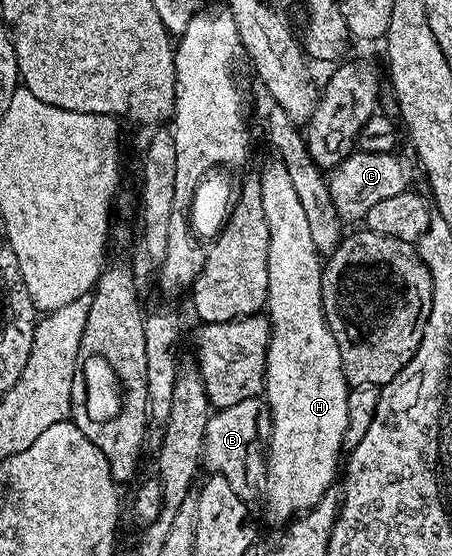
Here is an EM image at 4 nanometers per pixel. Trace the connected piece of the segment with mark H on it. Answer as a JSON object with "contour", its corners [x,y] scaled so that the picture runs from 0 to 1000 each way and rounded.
{"contour":[[[604,282],[604,288],[597,290],[595,295],[588,297],[586,302],[573,309],[573,320],[577,324],[577,353],[582,354],[582,390],[591,390],[591,412],[595,414],[595,446],[591,448],[591,505],[595,507],[595,534],[591,540],[591,572],[595,576],[595,626],[591,628],[591,649],[586,651],[586,701],[582,705],[582,716],[593,730],[595,736],[595,761],[600,766],[593,770],[595,775],[595,820],[584,820],[582,826],[582,840],[586,833],[586,876],[582,869],[582,890],[586,883],[586,933],[595,941],[622,941],[619,944],[637,942],[642,937],[657,932],[659,926],[684,919],[704,905],[715,892],[719,892],[719,885],[730,881],[739,874],[741,863],[748,860],[750,854],[750,835],[757,831],[759,826],[759,813],[754,809],[754,802],[759,800],[759,772],[768,772],[768,714],[774,707],[774,692],[770,685],[763,683],[763,673],[759,671],[759,656],[754,655],[754,637],[750,635],[750,621],[741,621],[741,606],[732,599],[732,592],[726,585],[719,583],[719,565],[715,563],[715,556],[710,554],[710,482],[715,478],[715,466],[712,460],[701,457],[701,450],[697,448],[697,437],[688,433],[688,410],[681,406],[679,399],[679,387],[670,378],[670,369],[662,363],[662,354],[653,349],[653,333],[644,333],[644,317],[635,311],[635,297],[622,288],[617,282]]]}

